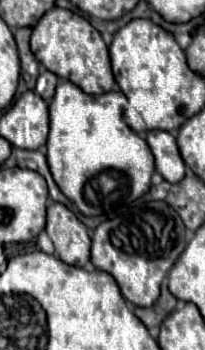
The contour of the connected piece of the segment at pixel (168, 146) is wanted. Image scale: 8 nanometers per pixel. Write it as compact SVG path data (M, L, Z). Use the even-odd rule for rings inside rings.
M148 131L146 143L156 159L156 171L168 183L178 183L184 177L186 167L178 153L176 139L168 131Z

